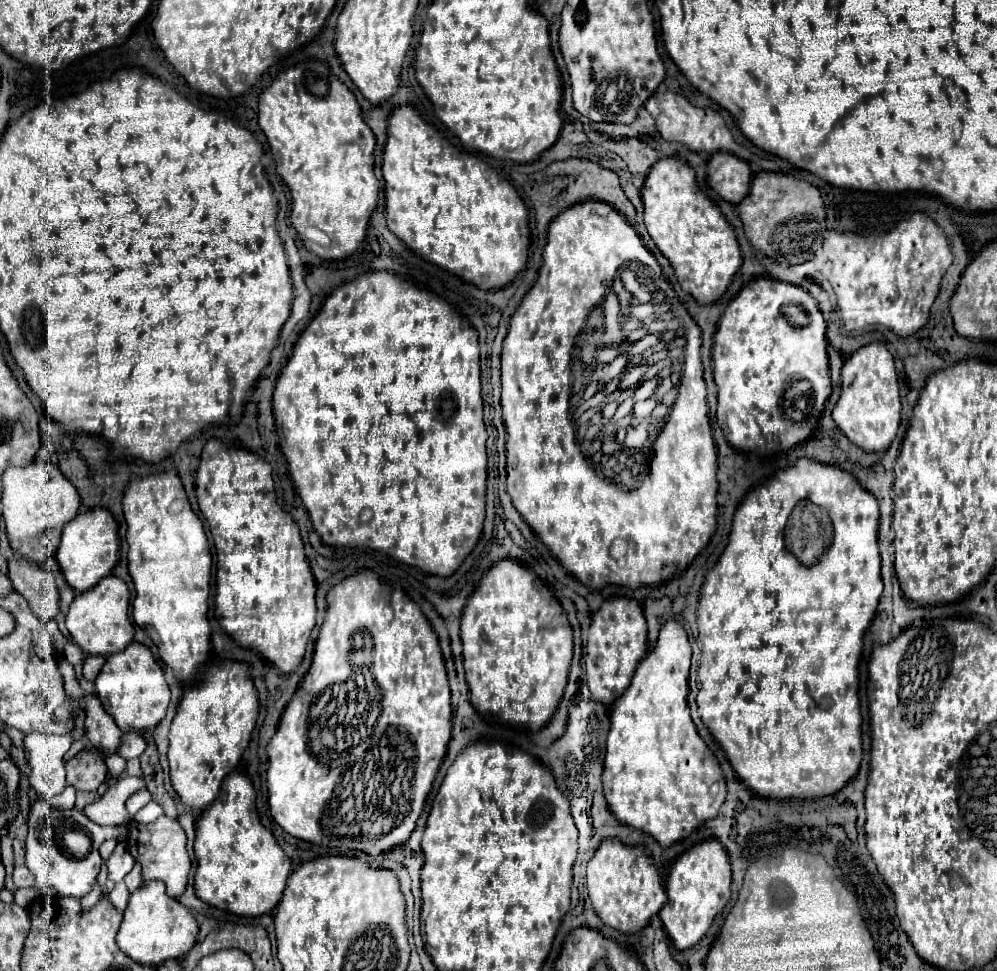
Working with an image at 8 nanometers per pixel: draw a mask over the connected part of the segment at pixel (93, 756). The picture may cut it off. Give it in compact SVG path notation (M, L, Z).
M80 752L68 764L68 784L82 792L96 792L98 786L106 780L104 758L96 752Z

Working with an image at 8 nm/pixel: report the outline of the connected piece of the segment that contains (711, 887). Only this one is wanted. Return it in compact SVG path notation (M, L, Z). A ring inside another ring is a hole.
M704 840L692 846L674 862L666 882L668 902L662 906L658 914L662 918L668 938L678 950L688 950L704 938L714 918L722 912L722 908L730 900L730 894L732 894L730 882L732 882L730 860L726 850L722 850L720 842L716 840Z

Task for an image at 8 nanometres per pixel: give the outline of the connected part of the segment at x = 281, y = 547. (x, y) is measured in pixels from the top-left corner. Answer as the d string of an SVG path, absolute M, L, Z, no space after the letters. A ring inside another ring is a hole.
M210 440L197 468L196 498L216 548L218 624L240 648L258 652L272 662L280 674L292 674L300 666L310 632L316 626L316 580L306 562L298 526L276 502L276 492L272 490L272 466L248 450L226 448L220 440Z

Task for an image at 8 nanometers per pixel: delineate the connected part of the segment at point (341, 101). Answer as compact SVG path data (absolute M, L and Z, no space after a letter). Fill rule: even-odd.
M318 60L304 62L284 74L280 74L270 88L260 94L258 124L264 130L272 154L276 158L276 172L282 176L292 194L290 222L296 228L306 250L314 252L322 260L336 262L352 256L366 238L370 216L378 204L380 184L374 174L374 134L360 116L360 106L354 94L330 72L330 68ZM318 228L330 238L330 246L322 248L314 244L310 230Z

